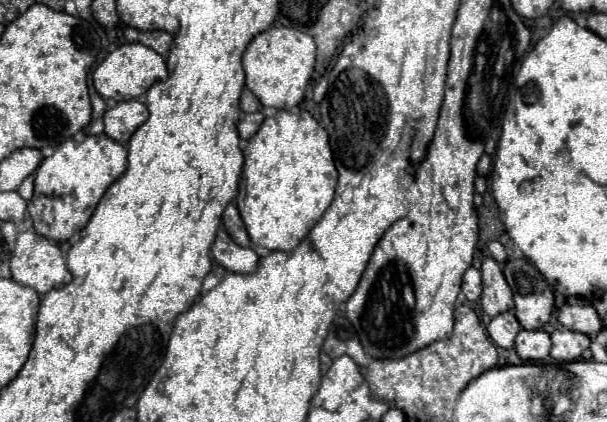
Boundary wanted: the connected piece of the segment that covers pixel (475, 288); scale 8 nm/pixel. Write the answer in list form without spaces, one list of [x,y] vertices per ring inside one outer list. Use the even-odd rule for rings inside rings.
[[[467,268],[467,272],[463,274],[463,294],[469,300],[479,300],[481,296],[481,272],[477,268]]]

